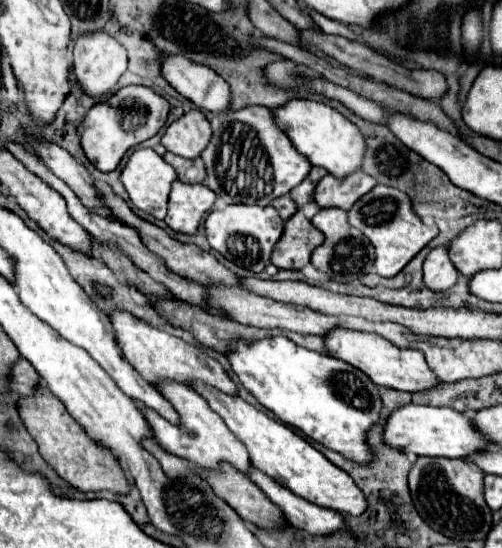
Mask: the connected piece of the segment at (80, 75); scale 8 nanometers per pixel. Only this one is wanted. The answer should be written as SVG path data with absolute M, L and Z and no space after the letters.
M106 32L84 34L74 42L74 76L88 96L106 96L126 72L126 50Z

